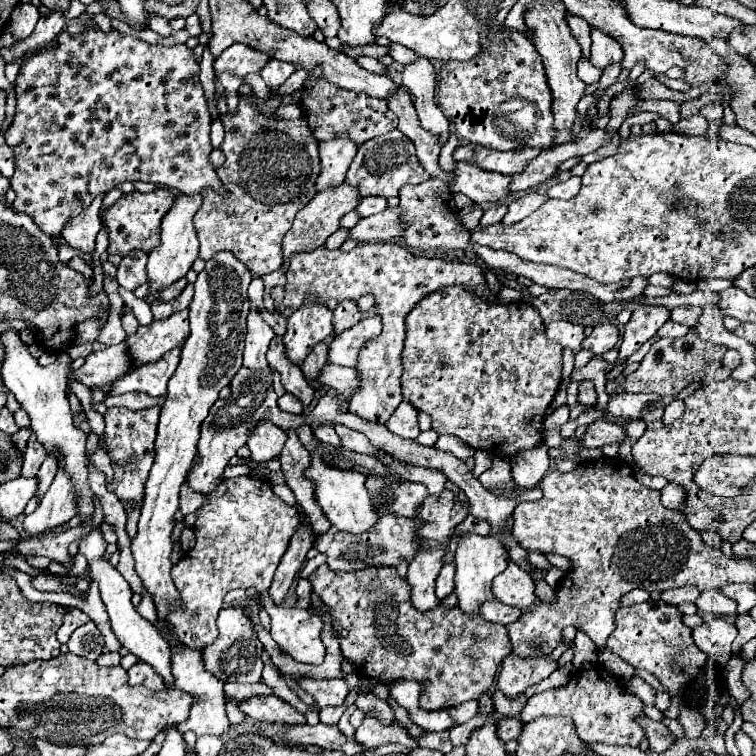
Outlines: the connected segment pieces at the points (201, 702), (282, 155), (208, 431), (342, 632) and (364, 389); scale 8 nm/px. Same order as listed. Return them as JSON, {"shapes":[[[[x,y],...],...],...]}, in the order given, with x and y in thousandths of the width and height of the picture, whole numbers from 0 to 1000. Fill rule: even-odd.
{"shapes":[[[[233,853],[228,856],[228,882],[230,882],[230,898],[233,898],[233,909],[251,917],[259,930],[251,940],[251,948],[246,951],[246,956],[238,956],[238,970],[246,970],[246,967],[257,967],[262,975],[265,972],[299,972],[307,959],[299,948],[299,940],[296,940],[296,903],[286,896],[286,893],[278,893],[278,888],[270,885],[267,880],[267,864],[265,861],[257,861],[257,858],[249,858],[243,853]]],[[[323,128],[317,131],[315,147],[310,152],[304,152],[304,149],[294,152],[294,163],[296,163],[299,179],[291,192],[291,200],[299,205],[299,213],[291,224],[286,224],[286,229],[288,229],[291,239],[296,242],[296,247],[304,253],[304,261],[286,258],[280,250],[267,253],[270,271],[265,274],[265,279],[257,287],[257,298],[259,298],[259,308],[262,308],[262,319],[265,319],[262,340],[275,345],[291,329],[307,332],[333,361],[352,364],[370,353],[373,313],[386,300],[389,282],[418,258],[415,239],[423,229],[421,189],[413,181],[405,157],[370,160],[370,157],[347,155],[336,144],[333,134],[328,134]]],[[[320,485],[310,496],[304,515],[307,522],[302,528],[288,528],[288,533],[283,533],[278,549],[267,560],[267,575],[262,583],[262,612],[249,626],[249,644],[257,649],[283,649],[283,644],[288,644],[302,610],[320,589],[325,589],[331,570],[341,565],[341,560],[357,557],[376,570],[381,570],[384,565],[394,567],[397,562],[405,562],[405,552],[376,546],[368,541],[368,525],[360,515],[360,491],[328,491],[325,485]]],[[[426,747],[415,761],[407,763],[413,782],[426,790],[426,795],[439,806],[439,813],[447,827],[447,848],[452,866],[471,877],[474,890],[495,896],[500,901],[563,901],[563,917],[556,922],[556,938],[582,940],[608,933],[622,925],[632,925],[653,903],[653,893],[664,872],[677,861],[677,851],[669,829],[640,821],[638,816],[619,816],[606,803],[590,806],[585,798],[563,811],[556,811],[542,798],[542,776],[534,766],[526,763],[521,750],[487,750],[479,755],[447,758]]],[[[489,321],[489,324],[471,324],[466,332],[455,335],[450,329],[434,332],[431,327],[421,327],[415,335],[392,337],[384,348],[381,372],[378,372],[378,393],[376,401],[368,403],[368,411],[373,411],[378,419],[389,414],[394,406],[402,403],[407,393],[418,393],[418,398],[455,398],[455,396],[474,396],[481,388],[497,390],[500,417],[505,419],[505,440],[487,451],[474,472],[471,488],[479,496],[476,517],[463,528],[460,544],[489,557],[508,562],[516,549],[524,544],[524,538],[532,533],[529,520],[529,496],[532,496],[532,480],[529,467],[534,456],[534,422],[537,417],[569,388],[585,382],[585,380],[616,380],[622,388],[627,388],[632,396],[643,401],[656,401],[656,390],[646,382],[646,374],[640,369],[640,356],[630,348],[595,348],[590,343],[566,343],[566,340],[548,340],[542,332],[537,332],[526,321]]]]}

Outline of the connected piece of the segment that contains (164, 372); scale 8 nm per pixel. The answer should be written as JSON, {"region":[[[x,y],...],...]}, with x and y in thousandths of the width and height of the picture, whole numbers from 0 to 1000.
{"region":[[[238,459],[222,464],[212,478],[204,480],[193,480],[188,485],[183,485],[180,491],[175,491],[172,496],[167,496],[167,501],[153,501],[146,509],[143,522],[161,522],[169,517],[188,517],[196,522],[220,522],[220,507],[228,499],[228,493],[233,491],[238,478]]]}

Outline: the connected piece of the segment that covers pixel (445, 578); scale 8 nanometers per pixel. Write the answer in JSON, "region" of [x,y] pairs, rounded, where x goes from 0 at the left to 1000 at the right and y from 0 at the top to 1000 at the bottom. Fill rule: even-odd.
{"region":[[[601,745],[587,747],[579,766],[577,766],[577,787],[579,792],[593,790],[601,782]]]}

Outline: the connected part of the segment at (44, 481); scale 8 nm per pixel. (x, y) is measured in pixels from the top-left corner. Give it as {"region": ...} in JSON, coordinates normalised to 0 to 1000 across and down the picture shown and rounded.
{"region":[[[63,604],[63,607],[56,612],[56,618],[53,618],[50,628],[48,628],[48,634],[50,634],[48,657],[50,657],[50,660],[56,660],[56,655],[63,649],[63,644],[66,644],[66,639],[71,636],[71,628],[74,628],[74,626],[77,626],[77,615],[74,615],[71,604]]]}

